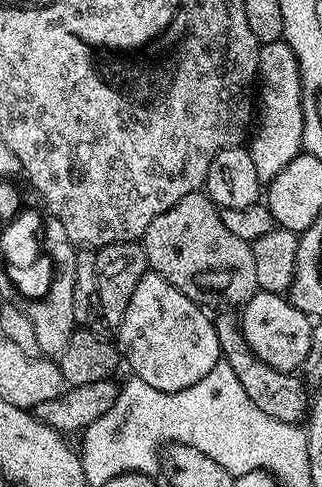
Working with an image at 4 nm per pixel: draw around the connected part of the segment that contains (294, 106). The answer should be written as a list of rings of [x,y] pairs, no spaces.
[[[285,40],[268,42],[259,47],[256,84],[260,89],[260,99],[256,104],[256,127],[249,137],[248,147],[252,162],[256,165],[256,174],[268,182],[276,178],[276,174],[280,174],[280,170],[284,170],[284,166],[288,166],[288,162],[292,162],[292,158],[303,151],[305,110],[302,75],[296,54]]]

